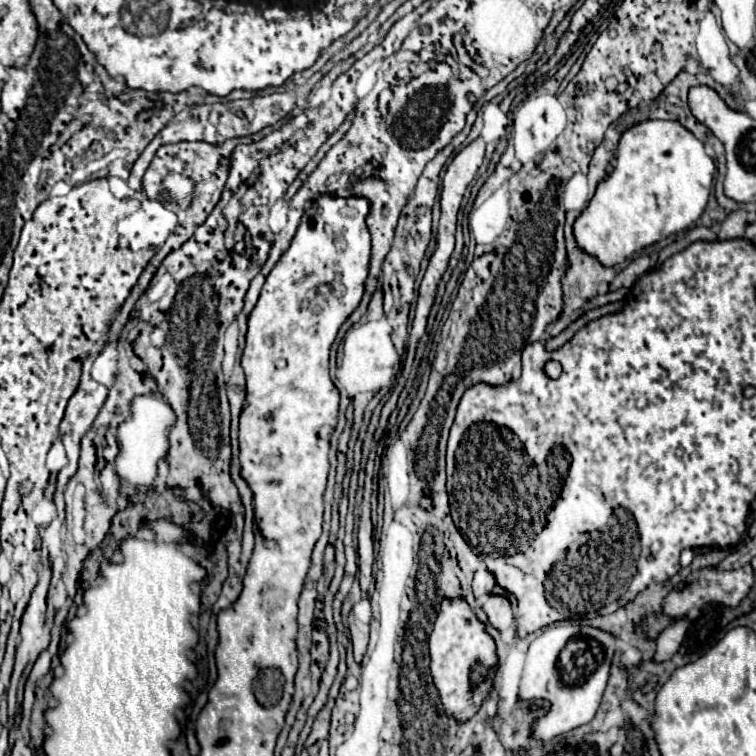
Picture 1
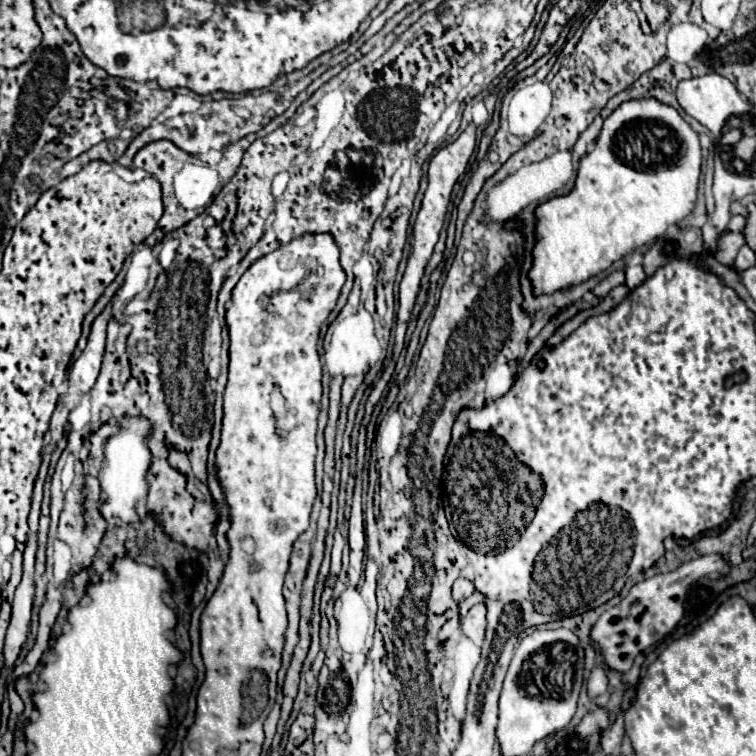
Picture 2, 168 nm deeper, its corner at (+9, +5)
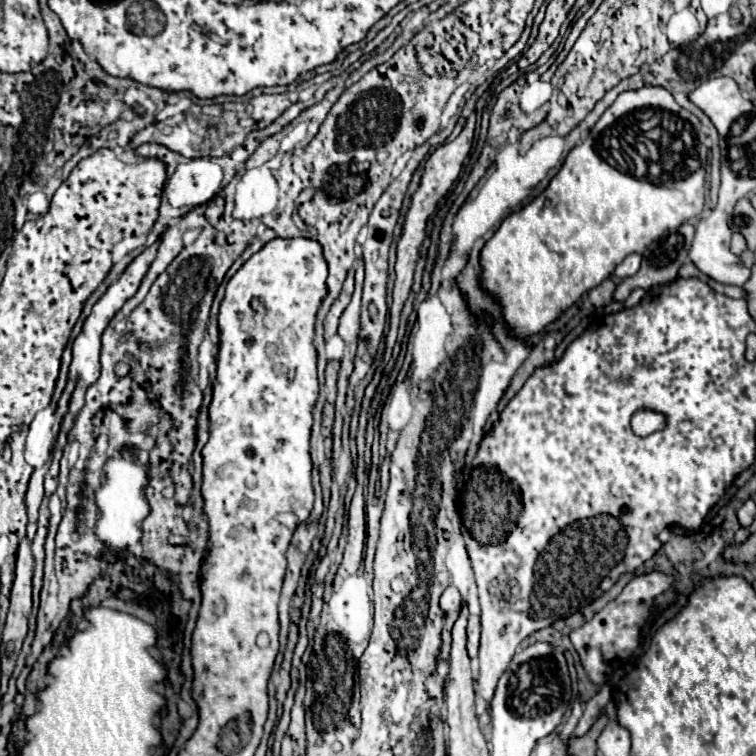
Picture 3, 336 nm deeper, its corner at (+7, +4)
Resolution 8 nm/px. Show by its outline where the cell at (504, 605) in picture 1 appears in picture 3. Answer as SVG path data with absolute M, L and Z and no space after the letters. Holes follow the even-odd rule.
M470 615L468 617L468 655L472 659L478 657L478 645L480 645L480 617Z

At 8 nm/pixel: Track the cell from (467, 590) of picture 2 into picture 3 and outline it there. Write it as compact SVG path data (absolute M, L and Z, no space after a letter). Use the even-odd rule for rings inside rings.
M448 587L442 597L440 597L440 607L446 615L450 613L456 613L460 607L462 607L462 597L460 597L460 591L456 587Z

